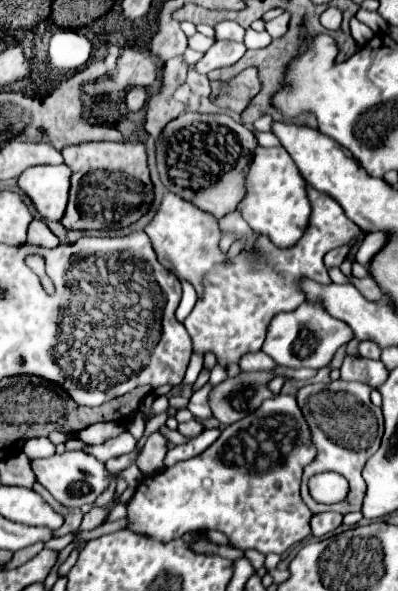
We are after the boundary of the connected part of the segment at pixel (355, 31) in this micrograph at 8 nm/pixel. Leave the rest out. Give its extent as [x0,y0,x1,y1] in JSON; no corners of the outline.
[350,18,374,46]

